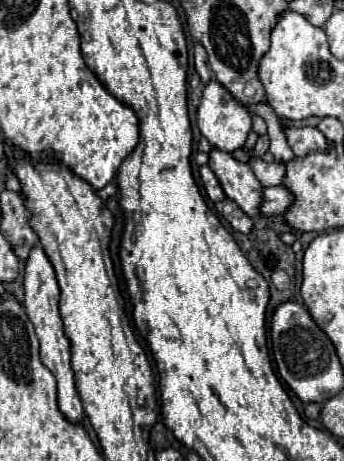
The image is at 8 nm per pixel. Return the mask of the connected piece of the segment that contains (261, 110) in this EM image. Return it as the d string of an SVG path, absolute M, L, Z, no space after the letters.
M258 104L258 106L252 106L250 110L254 110L258 116L262 116L266 120L266 124L268 124L272 156L276 156L276 160L290 160L290 158L294 158L294 152L286 144L286 136L284 136L282 128L280 128L280 120L272 112L272 108L268 108L266 104Z

